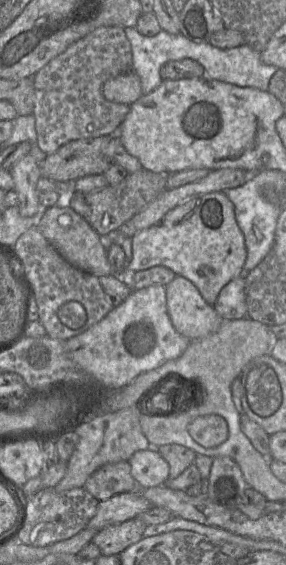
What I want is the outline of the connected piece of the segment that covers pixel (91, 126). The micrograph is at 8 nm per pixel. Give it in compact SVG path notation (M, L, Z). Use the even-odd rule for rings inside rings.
M102 26L94 29L43 66L32 77L35 87L33 114L40 149L51 154L73 140L110 135L120 126L131 105L108 101L103 96L102 87L107 80L130 71L133 71L131 44L124 28L119 26Z

